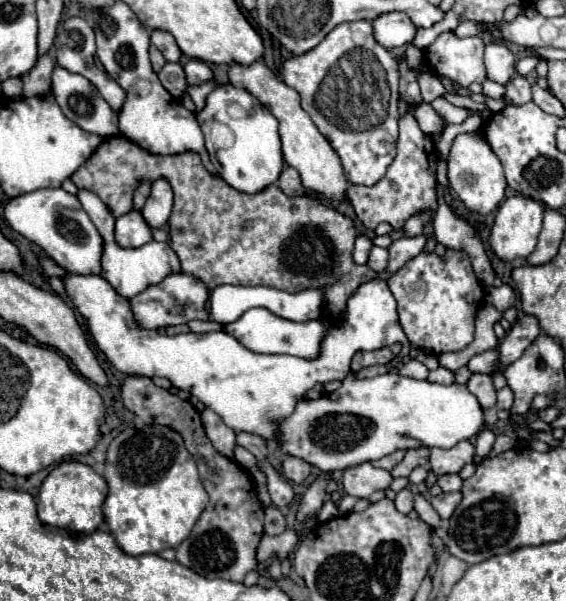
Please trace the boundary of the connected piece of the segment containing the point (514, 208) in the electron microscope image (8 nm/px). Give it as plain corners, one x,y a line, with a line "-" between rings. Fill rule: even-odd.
521,194
505,198
505,202
497,210
495,224
491,228
491,248
493,248
493,252
501,260
527,258
537,246
537,236
539,236
541,224
543,224
543,212
545,212
543,204
533,200
533,198
525,198

